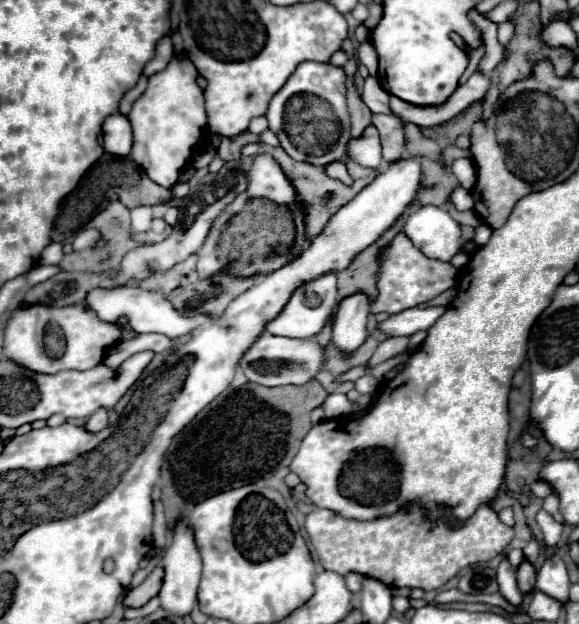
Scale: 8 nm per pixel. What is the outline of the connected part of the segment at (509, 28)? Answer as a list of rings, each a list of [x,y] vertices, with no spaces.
[[[503,22],[499,24],[499,42],[501,44],[509,44],[515,36],[515,24],[513,22]]]

